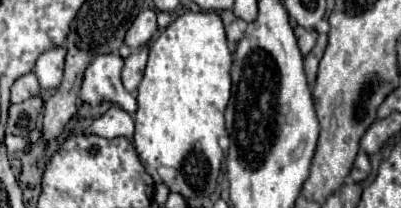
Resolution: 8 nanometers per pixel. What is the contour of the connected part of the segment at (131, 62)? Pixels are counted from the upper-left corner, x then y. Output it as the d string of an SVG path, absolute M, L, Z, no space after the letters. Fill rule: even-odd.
M141 47L137 51L133 51L127 59L125 59L125 67L123 67L123 85L129 93L137 91L137 85L143 79L143 71L147 65L147 55L149 55L149 47Z

